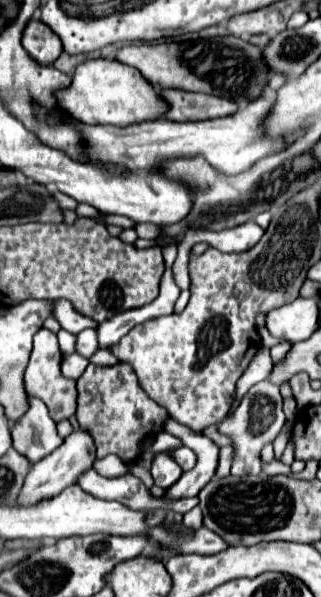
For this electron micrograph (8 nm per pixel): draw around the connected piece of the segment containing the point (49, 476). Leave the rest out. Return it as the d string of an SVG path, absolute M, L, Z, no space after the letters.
M84 430L72 432L58 450L54 450L50 456L42 458L40 462L36 462L30 468L16 504L36 504L36 500L52 498L52 496L60 494L64 488L76 484L76 480L80 478L80 472L86 472L88 468L92 468L92 464L96 460L94 452L96 452L96 448L94 448L94 442L88 432L84 432Z

